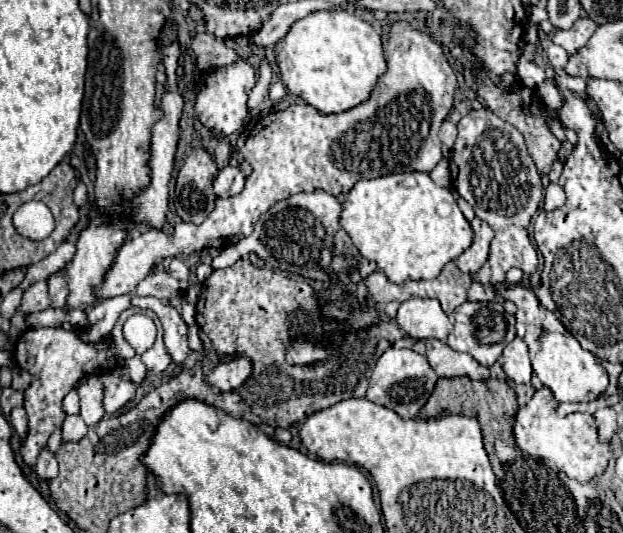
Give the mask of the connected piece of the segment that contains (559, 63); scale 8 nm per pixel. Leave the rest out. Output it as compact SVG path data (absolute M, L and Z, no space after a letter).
M550 44L548 50L546 50L546 56L548 56L548 62L554 70L564 70L566 62L568 62L568 52L556 44Z

